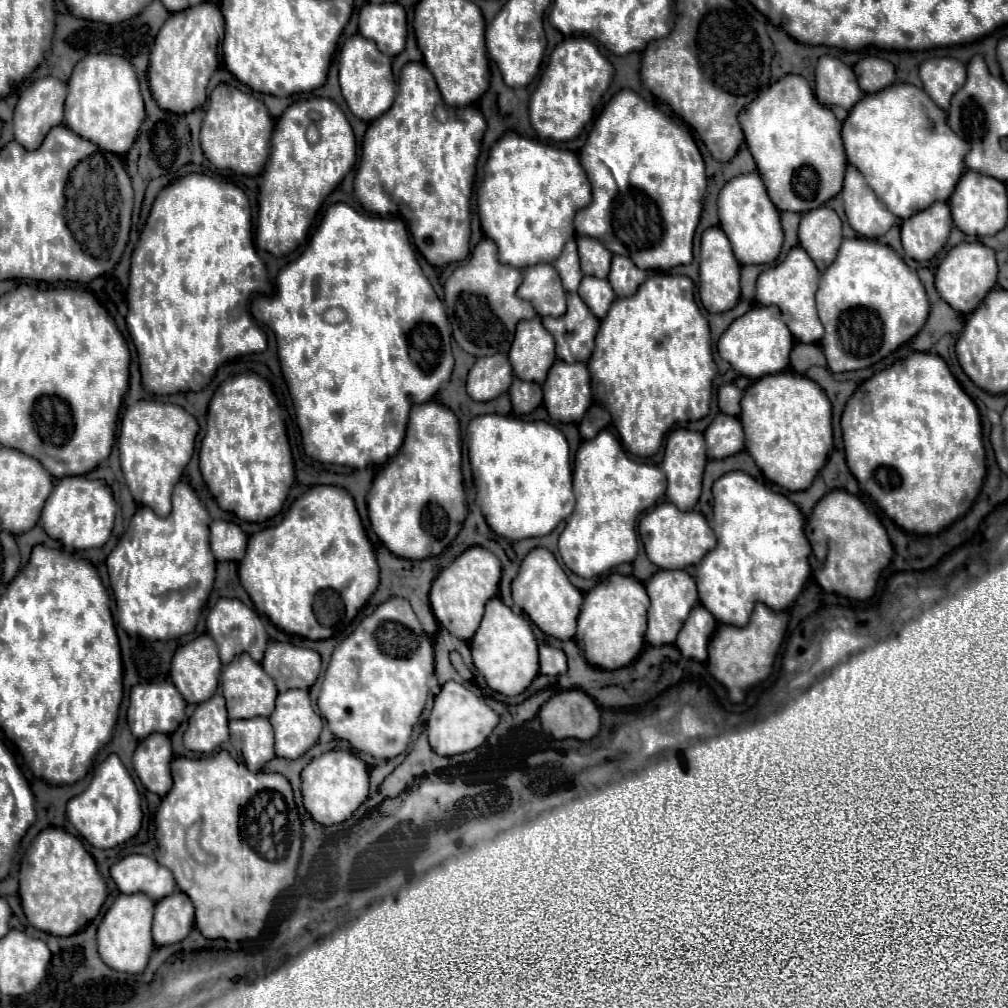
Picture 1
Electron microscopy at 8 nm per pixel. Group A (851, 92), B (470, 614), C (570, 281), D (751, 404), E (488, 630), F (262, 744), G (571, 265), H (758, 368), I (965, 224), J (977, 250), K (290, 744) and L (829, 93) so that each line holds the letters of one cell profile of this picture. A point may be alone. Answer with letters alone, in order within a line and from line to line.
A L
B
C G
D
E
F
H
I
J
K

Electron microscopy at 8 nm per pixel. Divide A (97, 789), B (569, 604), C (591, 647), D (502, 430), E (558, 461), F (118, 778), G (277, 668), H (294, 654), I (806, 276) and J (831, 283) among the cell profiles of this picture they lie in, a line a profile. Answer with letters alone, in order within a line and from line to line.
A F
B
C
D E
G H
I
J

